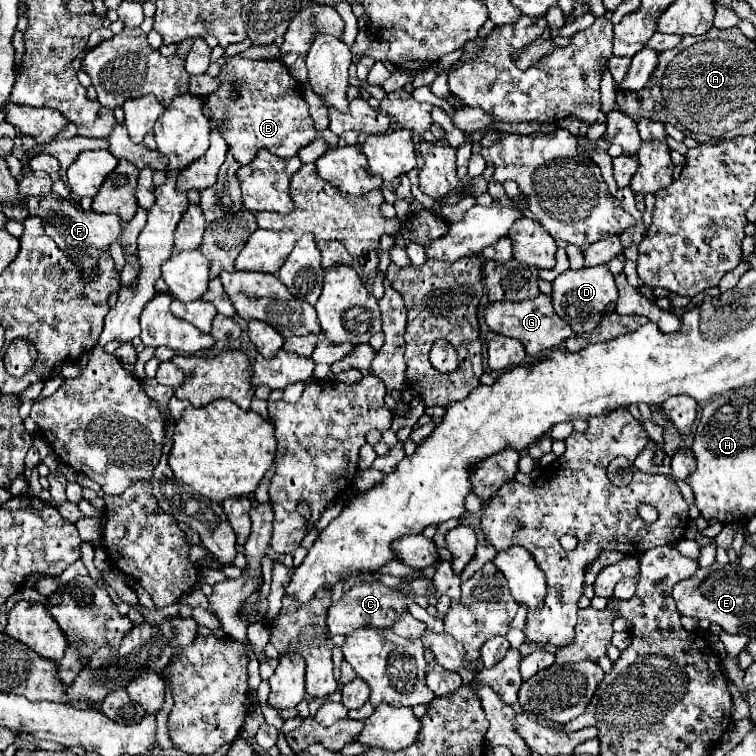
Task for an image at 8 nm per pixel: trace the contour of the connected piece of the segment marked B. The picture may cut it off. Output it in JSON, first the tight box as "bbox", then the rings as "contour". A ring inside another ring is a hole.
{"bbox":[204,57,316,165],"contour":[[[232,57],[232,59],[228,59],[228,63],[224,65],[224,69],[218,77],[222,81],[222,87],[218,93],[212,93],[210,97],[206,97],[204,111],[212,119],[212,123],[210,123],[212,129],[220,129],[224,125],[224,129],[220,129],[220,133],[226,139],[226,143],[230,145],[230,153],[234,155],[234,159],[240,165],[248,165],[260,149],[268,149],[270,153],[274,153],[282,159],[294,157],[298,153],[298,149],[302,149],[304,145],[308,145],[310,141],[316,139],[314,121],[310,117],[308,103],[302,97],[300,83],[290,75],[288,67],[280,59],[254,61],[254,59],[246,59],[246,57]],[[232,79],[238,79],[238,83],[242,87],[238,97],[232,97]]]}

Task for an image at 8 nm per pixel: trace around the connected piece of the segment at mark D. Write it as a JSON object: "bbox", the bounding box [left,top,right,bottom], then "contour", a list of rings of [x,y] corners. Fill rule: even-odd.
{"bbox":[552,265,618,333],"contour":[[[606,265],[598,267],[582,267],[578,271],[566,271],[558,279],[552,281],[552,303],[556,313],[574,329],[574,333],[592,333],[600,323],[602,315],[612,307],[616,307],[618,289],[614,283],[614,275]]]}

